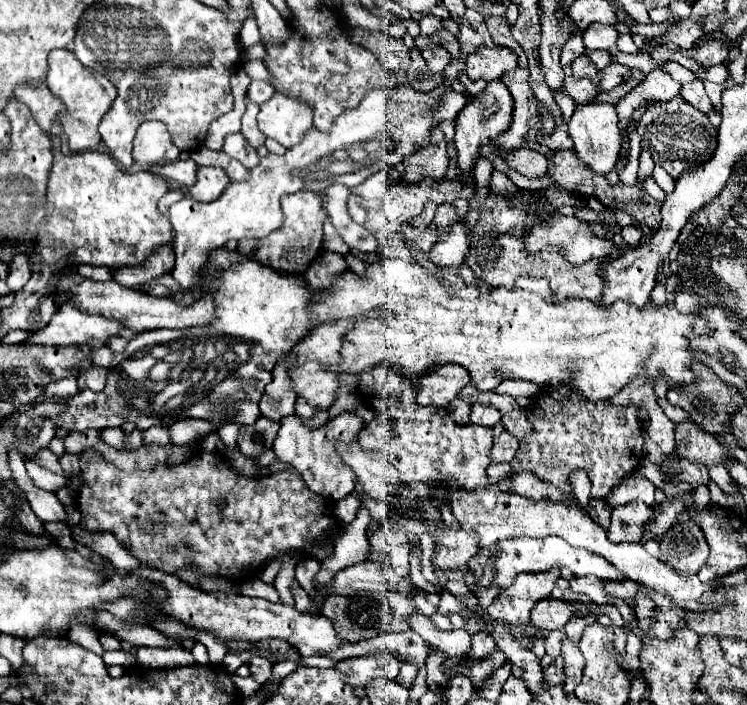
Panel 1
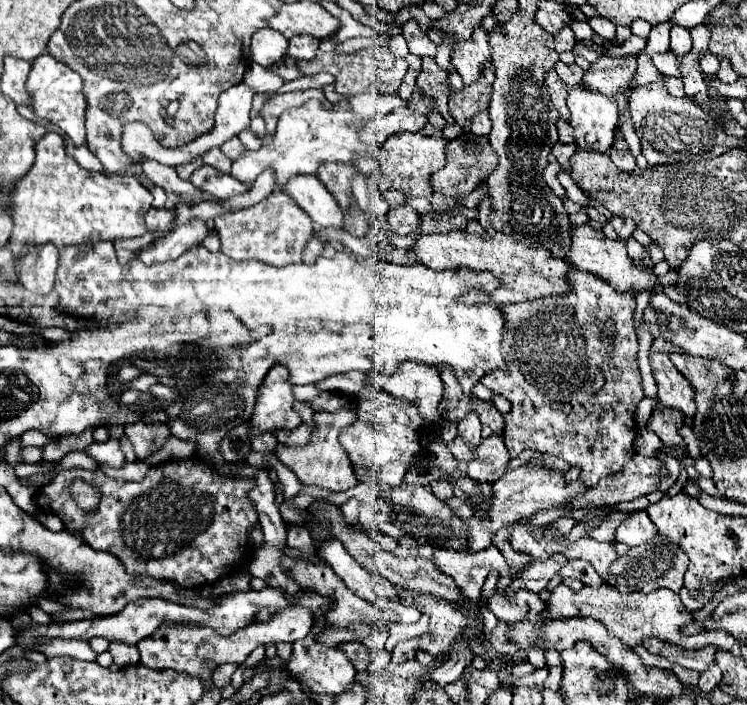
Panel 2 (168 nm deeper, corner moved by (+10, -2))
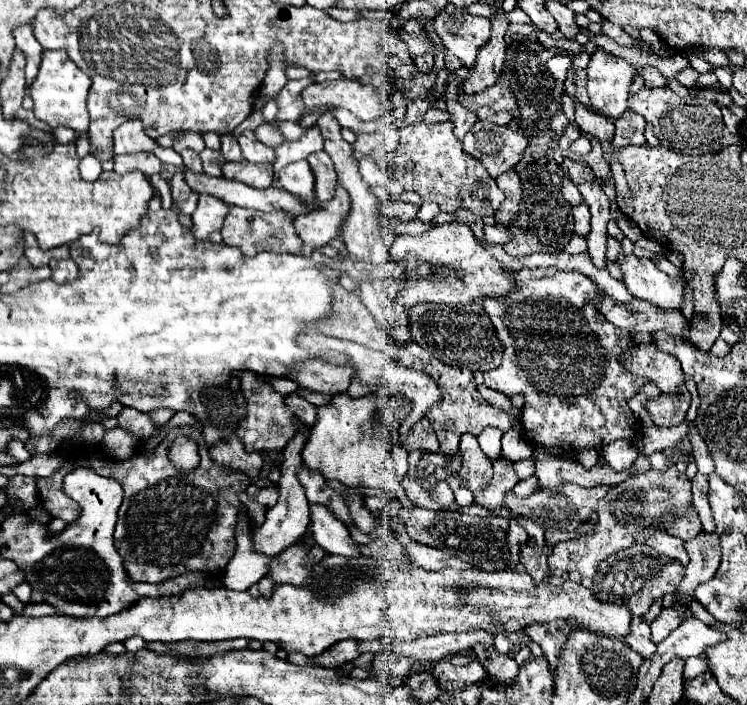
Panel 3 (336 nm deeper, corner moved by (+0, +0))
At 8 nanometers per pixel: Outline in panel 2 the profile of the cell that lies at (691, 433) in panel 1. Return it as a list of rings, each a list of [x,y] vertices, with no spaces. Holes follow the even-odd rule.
[[[655,405],[649,419],[649,427],[657,433],[663,445],[673,449],[685,449],[685,441],[679,433],[683,425],[685,425],[685,415],[679,409],[671,409],[663,405]]]

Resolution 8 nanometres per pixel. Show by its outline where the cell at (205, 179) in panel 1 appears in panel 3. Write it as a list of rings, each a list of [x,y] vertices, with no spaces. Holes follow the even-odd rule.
[[[239,161],[239,163],[225,163],[223,173],[227,179],[241,181],[249,187],[257,189],[267,189],[273,185],[273,163],[249,163],[249,161]]]

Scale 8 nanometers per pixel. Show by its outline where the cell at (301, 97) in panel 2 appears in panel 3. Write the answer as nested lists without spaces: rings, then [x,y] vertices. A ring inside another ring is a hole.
[[[345,77],[339,81],[313,83],[301,97],[309,111],[317,105],[335,105],[349,109],[359,121],[377,121],[393,109],[391,99],[383,97],[383,89],[349,81]]]

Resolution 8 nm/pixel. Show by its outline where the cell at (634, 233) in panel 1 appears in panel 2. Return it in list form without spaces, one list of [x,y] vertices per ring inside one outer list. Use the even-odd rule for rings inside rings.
[[[629,237],[629,239],[625,241],[625,245],[627,245],[627,251],[629,251],[629,257],[631,257],[631,259],[641,259],[647,267],[653,267],[653,263],[645,257],[645,251],[643,251],[641,243],[639,243],[635,237]]]

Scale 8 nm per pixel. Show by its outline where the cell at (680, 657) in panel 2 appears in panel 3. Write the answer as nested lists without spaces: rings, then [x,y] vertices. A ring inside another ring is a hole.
[[[633,617],[631,621],[631,637],[627,637],[625,643],[629,643],[637,653],[641,653],[643,659],[651,657],[655,653],[655,643],[649,641],[649,623],[645,623],[641,617]]]

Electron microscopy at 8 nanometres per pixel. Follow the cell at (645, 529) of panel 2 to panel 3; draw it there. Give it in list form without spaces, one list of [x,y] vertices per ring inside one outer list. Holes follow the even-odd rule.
[[[655,529],[655,535],[647,541],[647,545],[651,545],[657,553],[663,553],[663,555],[673,557],[675,561],[683,563],[683,567],[685,567],[687,561],[689,561],[687,553],[685,553],[685,549],[683,549],[683,541],[681,541],[679,537],[675,537],[675,535],[667,533],[667,531]]]

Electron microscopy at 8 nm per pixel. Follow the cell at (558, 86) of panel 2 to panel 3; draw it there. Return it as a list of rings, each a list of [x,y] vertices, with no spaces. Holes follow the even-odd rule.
[[[575,105],[575,107],[577,107],[577,111],[575,111],[575,123],[579,125],[581,131],[593,135],[601,143],[603,141],[613,141],[615,125],[613,125],[611,119],[605,119],[601,115],[593,115],[583,105]]]

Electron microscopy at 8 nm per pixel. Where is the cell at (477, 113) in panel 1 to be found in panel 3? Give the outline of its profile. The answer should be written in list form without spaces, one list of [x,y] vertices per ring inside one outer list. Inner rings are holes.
[[[495,1],[495,15],[491,17],[491,37],[483,49],[479,49],[479,57],[475,59],[475,65],[469,69],[469,77],[463,81],[465,93],[479,93],[487,87],[495,85],[497,77],[503,71],[505,61],[505,49],[507,43],[503,39],[509,21],[505,17],[505,11],[501,9],[501,1]]]

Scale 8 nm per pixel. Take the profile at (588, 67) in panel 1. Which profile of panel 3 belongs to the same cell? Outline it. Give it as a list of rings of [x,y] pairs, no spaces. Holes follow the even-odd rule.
[[[571,67],[565,79],[565,91],[571,99],[577,101],[587,101],[587,75],[583,69]]]

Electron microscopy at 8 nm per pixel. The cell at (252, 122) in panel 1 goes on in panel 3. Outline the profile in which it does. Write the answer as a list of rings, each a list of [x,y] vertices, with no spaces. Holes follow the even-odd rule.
[[[315,73],[305,77],[305,79],[299,79],[299,81],[289,81],[281,93],[277,95],[277,103],[279,103],[279,115],[277,119],[279,121],[291,121],[291,123],[297,123],[303,113],[305,113],[305,105],[301,101],[301,91],[311,85],[315,81]]]

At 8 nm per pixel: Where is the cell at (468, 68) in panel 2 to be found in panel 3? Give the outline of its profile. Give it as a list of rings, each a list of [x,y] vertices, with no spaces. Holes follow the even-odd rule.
[[[451,3],[435,17],[433,25],[443,45],[459,57],[465,67],[473,67],[481,45],[487,43],[491,33],[491,21],[487,17],[455,9]]]

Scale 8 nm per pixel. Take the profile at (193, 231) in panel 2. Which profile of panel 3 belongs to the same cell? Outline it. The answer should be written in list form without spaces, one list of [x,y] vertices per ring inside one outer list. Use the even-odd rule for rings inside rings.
[[[199,197],[195,215],[193,215],[193,235],[197,239],[207,239],[209,233],[221,231],[223,219],[229,213],[229,205],[217,197]]]

